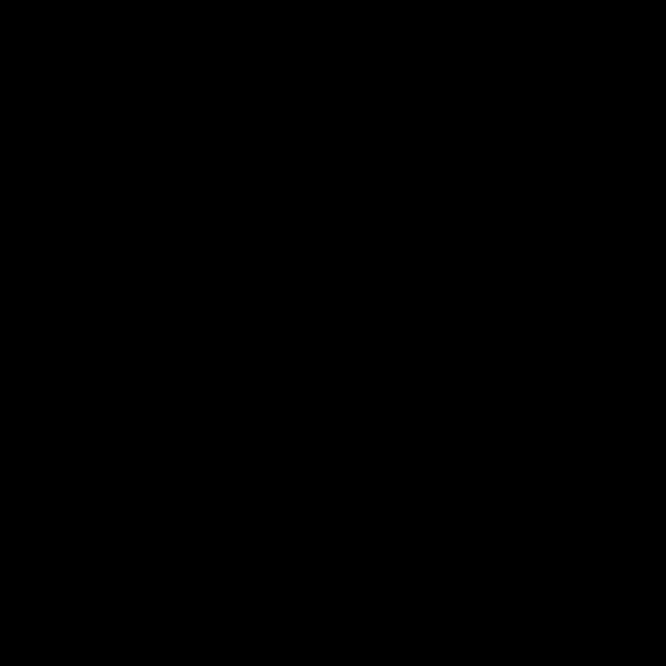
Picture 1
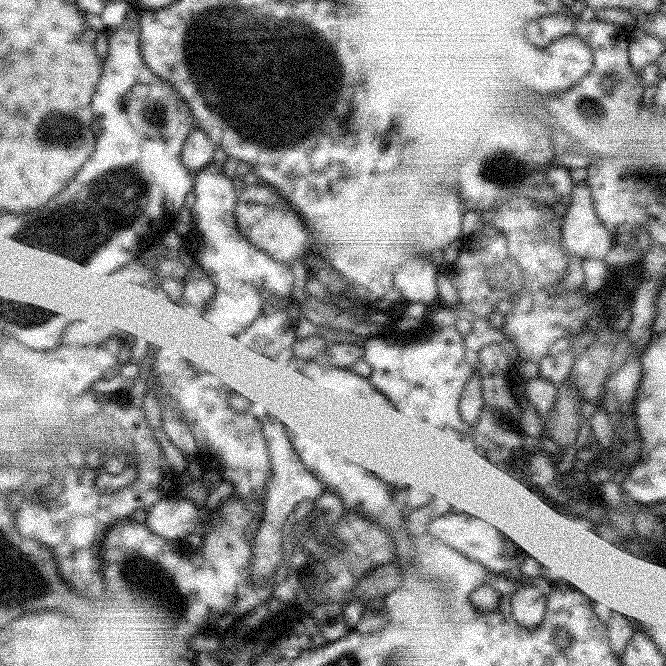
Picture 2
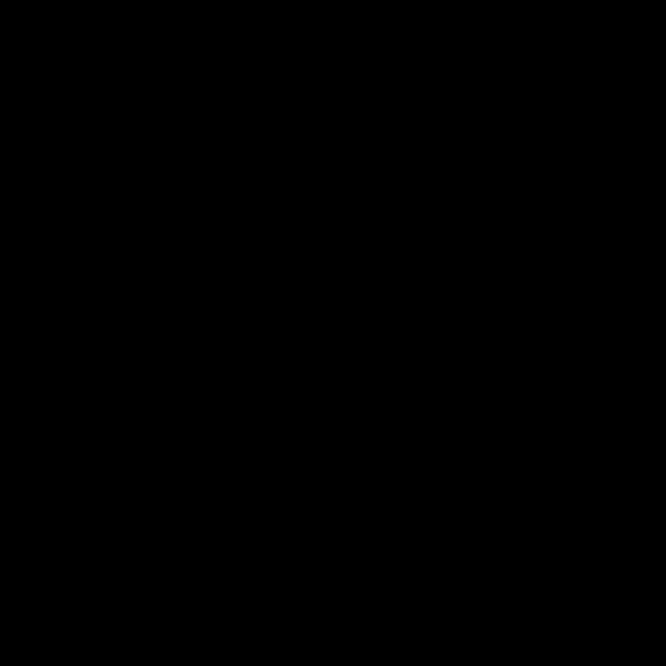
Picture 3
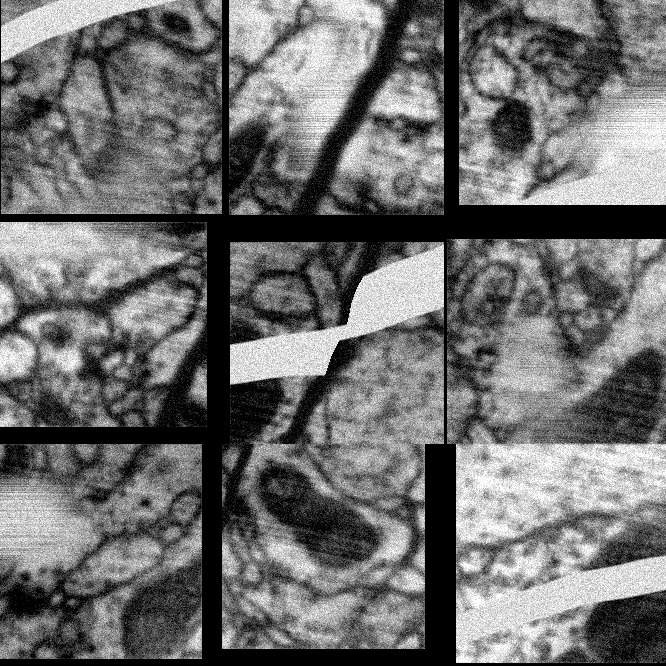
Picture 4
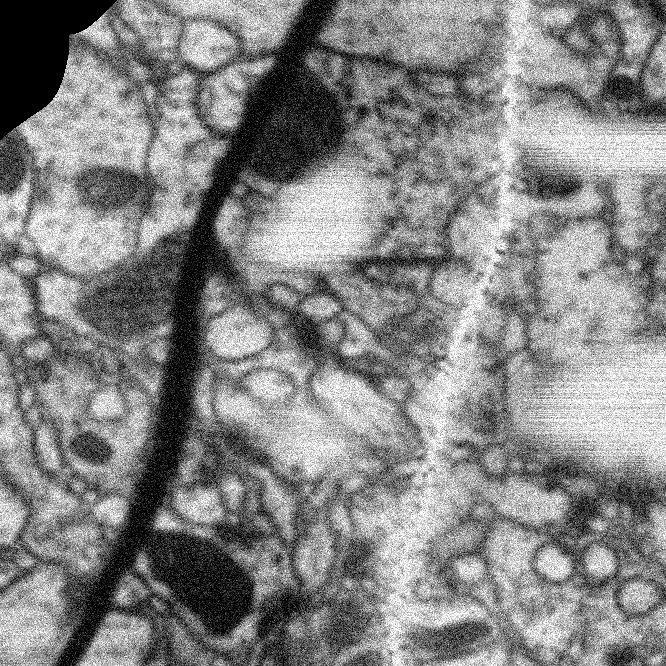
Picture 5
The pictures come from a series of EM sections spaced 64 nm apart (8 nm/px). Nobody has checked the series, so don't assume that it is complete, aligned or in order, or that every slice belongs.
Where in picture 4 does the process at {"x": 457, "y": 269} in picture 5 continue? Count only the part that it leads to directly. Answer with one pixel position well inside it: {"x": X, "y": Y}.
{"x": 13, "y": 355}

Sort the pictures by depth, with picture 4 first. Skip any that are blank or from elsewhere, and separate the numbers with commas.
4, 2, 5

